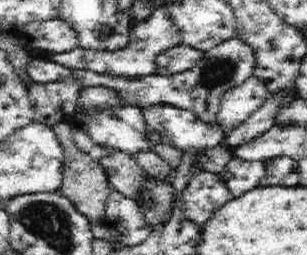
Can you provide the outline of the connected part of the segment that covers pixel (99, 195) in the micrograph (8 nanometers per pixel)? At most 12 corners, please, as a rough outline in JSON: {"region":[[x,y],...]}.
{"region":[[68,122],[53,126],[63,148],[59,188],[92,223],[113,190],[105,166],[77,147]]}

